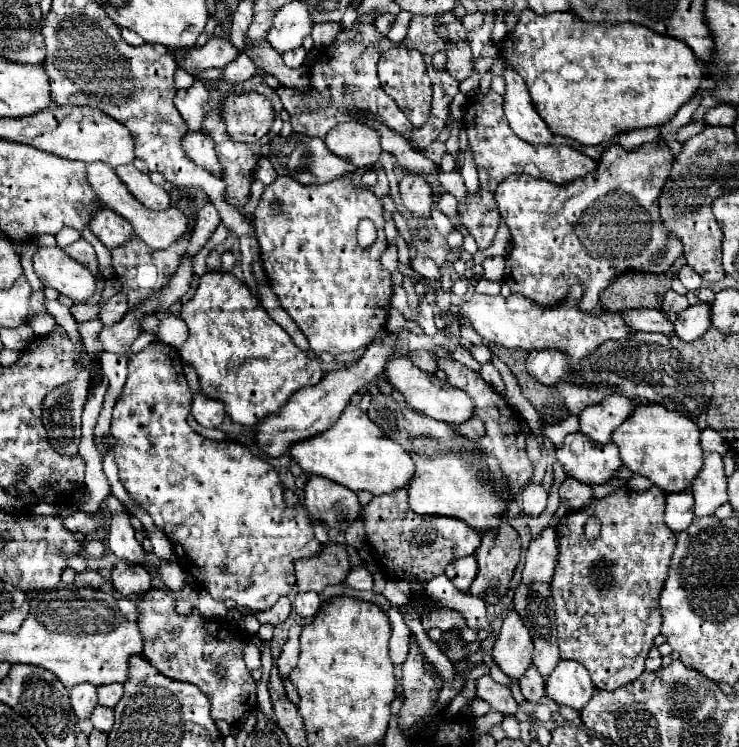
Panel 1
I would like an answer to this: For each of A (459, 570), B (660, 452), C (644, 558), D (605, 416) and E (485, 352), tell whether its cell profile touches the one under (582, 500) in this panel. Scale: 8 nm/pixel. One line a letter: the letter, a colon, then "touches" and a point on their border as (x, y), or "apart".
A: apart
B: apart
C: touches (583, 509)
D: apart
E: apart

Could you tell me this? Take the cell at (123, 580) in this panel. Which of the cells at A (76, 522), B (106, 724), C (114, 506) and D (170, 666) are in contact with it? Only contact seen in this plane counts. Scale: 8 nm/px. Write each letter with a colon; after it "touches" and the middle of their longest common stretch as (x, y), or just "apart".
A: apart
B: apart
C: touches (132, 562)
D: touches (143, 592)

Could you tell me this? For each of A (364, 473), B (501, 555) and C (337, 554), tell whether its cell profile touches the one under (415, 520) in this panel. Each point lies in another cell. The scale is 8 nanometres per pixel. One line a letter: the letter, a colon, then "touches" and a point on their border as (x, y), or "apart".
A: touches (391, 492)
B: touches (479, 544)
C: apart

